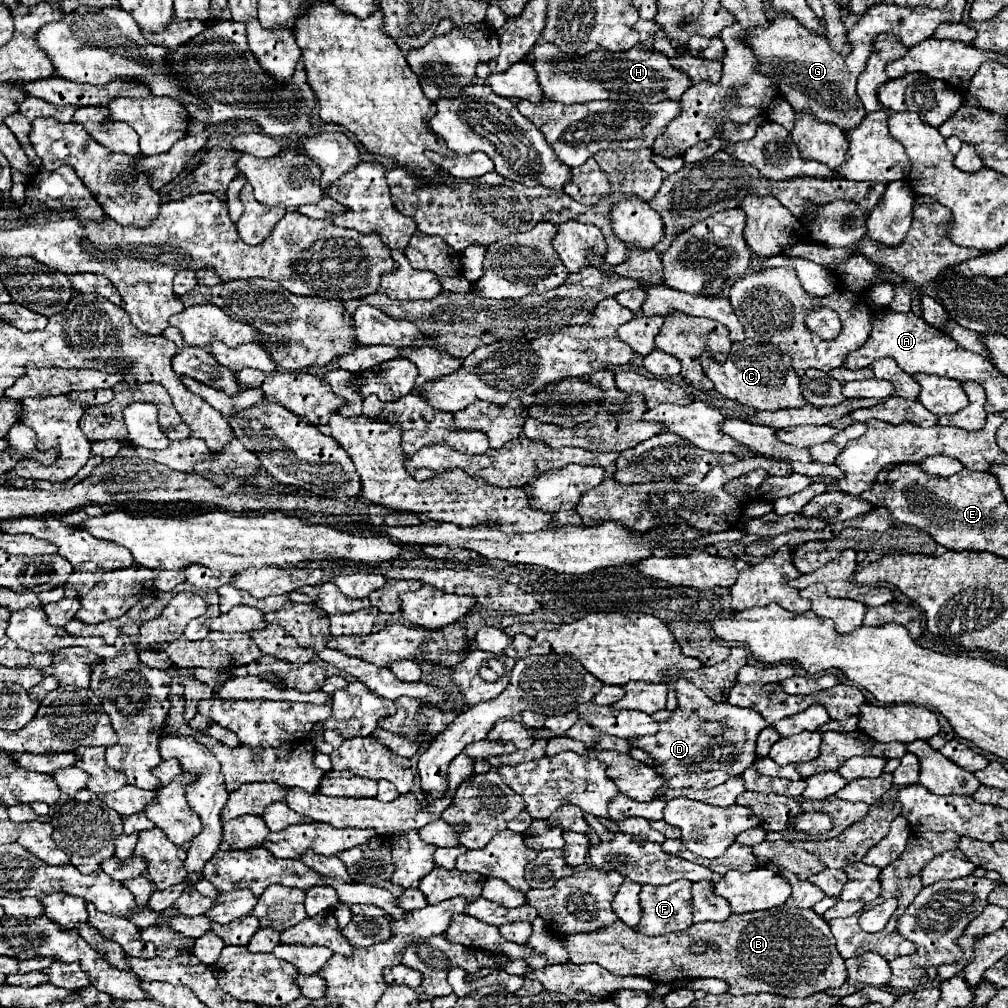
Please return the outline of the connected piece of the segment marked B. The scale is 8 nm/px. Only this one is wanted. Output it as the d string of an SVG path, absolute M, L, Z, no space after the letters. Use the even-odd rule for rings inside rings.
M780 905L776 909L766 911L752 911L744 915L732 913L728 921L720 923L694 923L686 931L674 931L668 935L648 937L632 927L628 927L622 921L612 923L606 929L594 931L594 933L576 933L562 939L564 947L570 953L570 961L576 965L584 963L598 963L604 969L608 969L612 975L626 977L626 975L638 975L652 979L658 985L670 985L680 979L722 979L728 981L732 995L750 995L750 993L774 993L782 997L808 997L810 993L820 993L838 985L846 983L846 969L844 959L836 951L836 941L830 933L828 923L814 913L814 909L792 909L788 905ZM698 939L712 939L718 943L718 949L710 949L704 955L694 955L688 951L688 947Z

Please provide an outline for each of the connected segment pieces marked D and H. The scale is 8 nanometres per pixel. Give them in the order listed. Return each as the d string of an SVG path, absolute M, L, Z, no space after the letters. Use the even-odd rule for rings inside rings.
M678 679L678 681L674 683L674 691L676 691L678 707L676 707L676 711L672 711L672 717L666 719L666 721L662 721L662 723L658 723L660 729L658 729L656 735L640 737L640 739L636 741L636 745L638 745L642 751L646 751L646 753L654 759L658 775L664 777L664 789L658 793L658 797L662 797L668 789L674 789L674 787L676 787L676 789L678 789L678 787L712 789L712 787L716 787L716 785L720 785L720 783L724 783L724 781L728 781L728 779L732 779L732 777L742 775L742 773L756 761L756 753L754 753L754 749L756 749L756 737L758 737L760 731L768 725L768 723L760 717L760 713L756 713L754 709L750 708L734 707L734 705L730 705L730 703L714 703L714 701L710 701L710 699L704 695L704 691L700 691L696 685L692 685L692 683L686 681L686 679ZM704 721L716 721L716 723L720 723L720 725L726 729L723 733L723 739L720 739L720 741L718 741L718 739L711 739L711 736L708 734L705 734L704 739L704 736L698 733L698 731L700 731L700 725L702 725Z
M540 43L532 49L534 63L532 67L538 73L540 87L544 95L552 101L574 105L574 103L588 103L596 99L608 99L608 101L648 101L648 103L660 103L664 99L678 101L684 91L692 85L690 77L680 73L678 69L672 69L668 63L668 57L662 53L654 53L654 47L648 47L644 43L638 43L632 51L624 53L590 53L586 57L562 57L556 49L556 45Z

